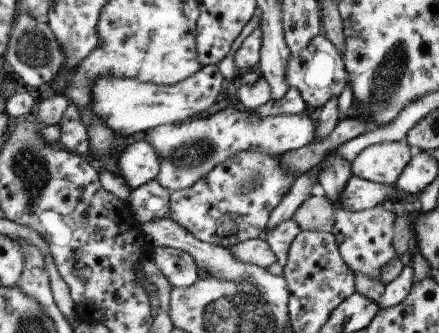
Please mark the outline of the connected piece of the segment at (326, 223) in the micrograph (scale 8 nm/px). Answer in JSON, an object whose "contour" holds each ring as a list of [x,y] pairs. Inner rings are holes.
{"contour":[[[311,195],[307,197],[293,213],[292,218],[301,231],[323,231],[329,233],[334,225],[334,205],[327,197]]]}

